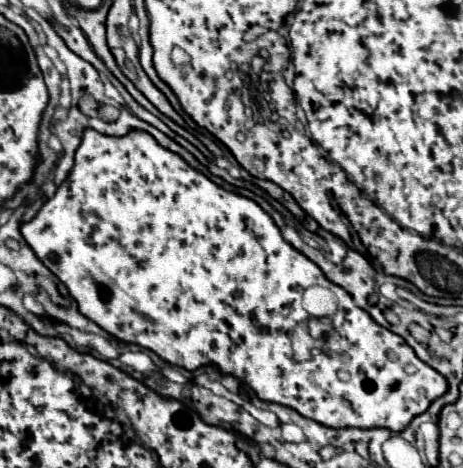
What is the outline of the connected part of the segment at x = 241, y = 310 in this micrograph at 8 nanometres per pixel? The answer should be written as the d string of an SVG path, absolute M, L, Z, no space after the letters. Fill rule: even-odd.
M85 129L81 145L75 151L75 165L73 165L71 173L57 187L55 195L43 203L39 213L31 221L21 225L21 235L25 237L25 241L29 243L33 253L39 257L39 261L53 275L57 275L59 281L69 289L71 297L77 301L79 313L89 317L91 321L95 321L103 331L107 331L115 339L125 341L125 343L135 343L135 345L145 347L145 349L151 349L153 353L157 353L169 365L177 365L177 367L183 367L187 371L197 371L199 367L215 365L221 373L233 375L239 381L247 383L257 393L257 397L261 401L291 407L299 415L303 415L307 419L313 419L313 421L317 421L321 425L327 425L327 427L333 427L333 429L343 429L343 427L375 429L375 427L383 427L383 429L389 429L393 433L401 433L411 423L413 417L425 413L429 409L429 405L437 397L447 393L445 377L441 377L441 373L437 373L433 367L423 363L415 355L415 351L403 341L403 337L399 337L393 331L377 325L373 321L373 317L367 311L363 311L361 307L357 307L353 297L345 289L331 283L313 261L309 261L303 253L297 253L297 249L293 249L293 245L289 245L281 237L281 231L277 229L275 221L255 201L251 201L251 199L247 199L243 195L237 195L233 191L225 191L223 187L213 183L209 177L205 177L203 173L199 173L191 165L187 165L181 155L161 147L149 133L141 133L139 129L133 129L133 133L127 133L125 137L109 137L109 135L97 133L95 129ZM311 285L323 285L323 287L329 287L331 291L335 291L335 295L339 299L339 311L331 319L313 319L313 337L321 339L323 347L311 351L313 353L311 361L297 363L297 361L293 361L293 353L291 353L291 331L299 321L303 321L301 295L303 295L303 289L307 289ZM259 327L265 327L267 333L259 333ZM389 351L393 351L397 355L397 359L389 359ZM319 357L335 359L335 363L331 363L331 367L335 367L335 373L333 373L333 369L331 369L331 373L319 373ZM407 363L413 363L417 367L415 375L407 375L403 371L403 367Z

